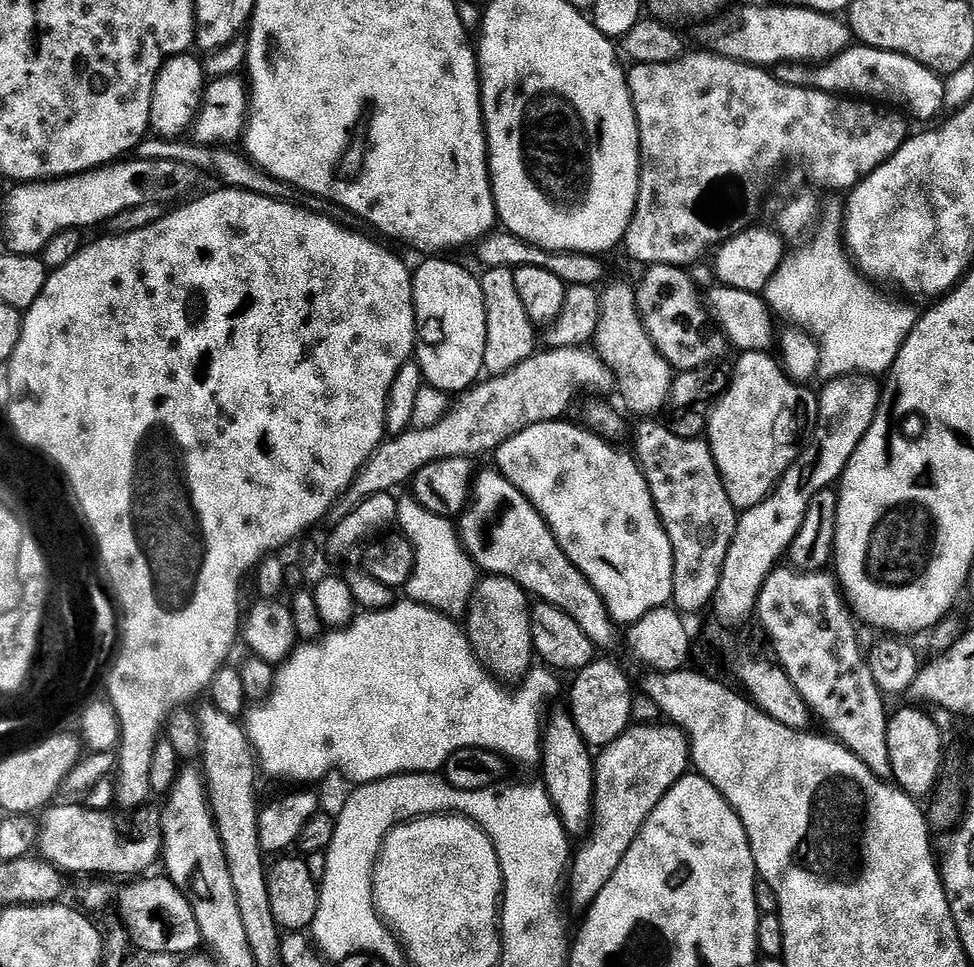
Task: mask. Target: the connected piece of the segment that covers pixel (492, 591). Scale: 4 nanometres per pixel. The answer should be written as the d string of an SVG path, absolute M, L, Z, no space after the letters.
M488 574L483 578L477 579L476 588L468 599L468 607L466 609L467 620L466 635L468 646L485 668L489 670L495 669L494 666L499 660L504 664L520 664L524 660L524 655L529 655L532 647L532 638L529 635L530 597L522 586L518 586L510 578Z

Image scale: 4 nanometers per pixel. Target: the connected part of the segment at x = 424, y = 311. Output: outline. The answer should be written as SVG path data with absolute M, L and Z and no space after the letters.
M428 258L412 277L412 305L416 311L416 347L414 361L420 368L423 383L445 394L463 394L481 379L486 354L486 306L482 286L463 263L451 264L444 258Z

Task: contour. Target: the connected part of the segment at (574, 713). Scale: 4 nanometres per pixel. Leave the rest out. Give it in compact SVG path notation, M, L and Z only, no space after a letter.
M597 659L593 670L581 670L575 673L572 693L568 696L570 715L576 723L578 734L587 742L589 749L602 750L610 742L614 742L633 723L632 701L634 691L628 676L612 660Z

